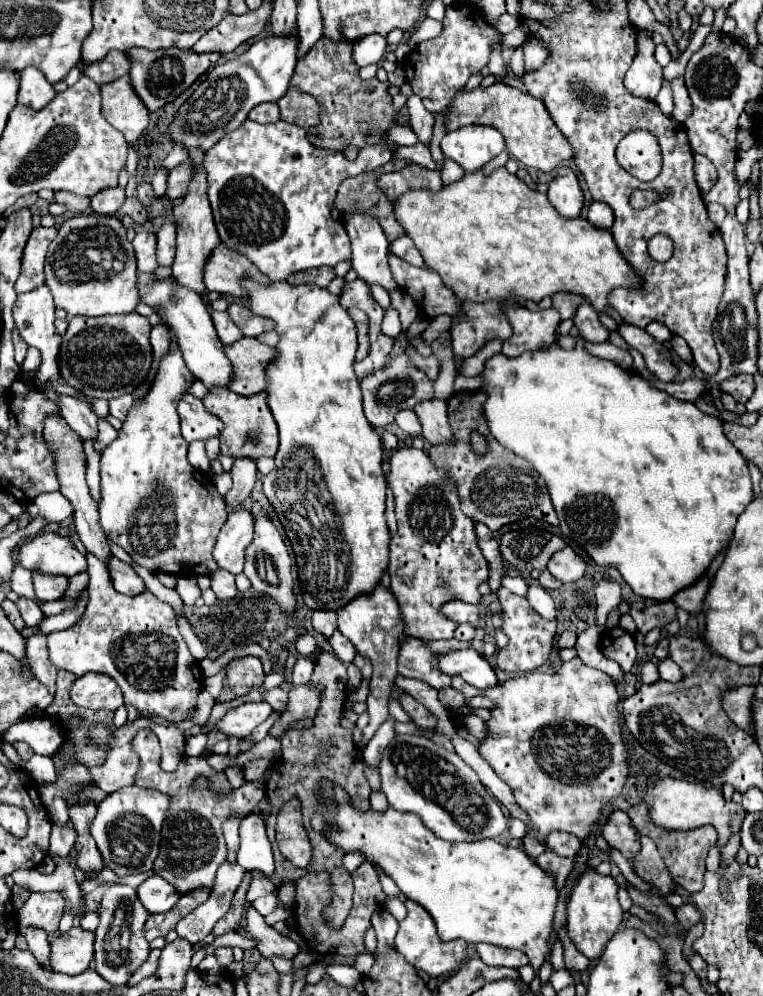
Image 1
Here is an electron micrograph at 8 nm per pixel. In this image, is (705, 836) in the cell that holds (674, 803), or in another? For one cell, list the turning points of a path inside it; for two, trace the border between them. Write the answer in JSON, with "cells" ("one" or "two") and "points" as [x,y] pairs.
{"cells":"two","points":[[644,802],[649,807],[651,818],[657,826],[676,831],[689,831],[701,826],[711,825],[718,834],[716,844]]}

